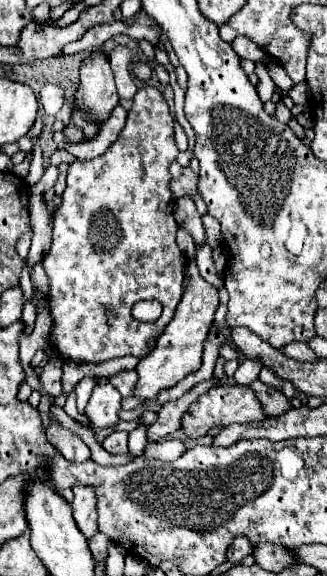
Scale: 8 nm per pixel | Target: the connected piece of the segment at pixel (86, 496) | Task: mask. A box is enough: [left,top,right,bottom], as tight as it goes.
[72,485,98,539]

